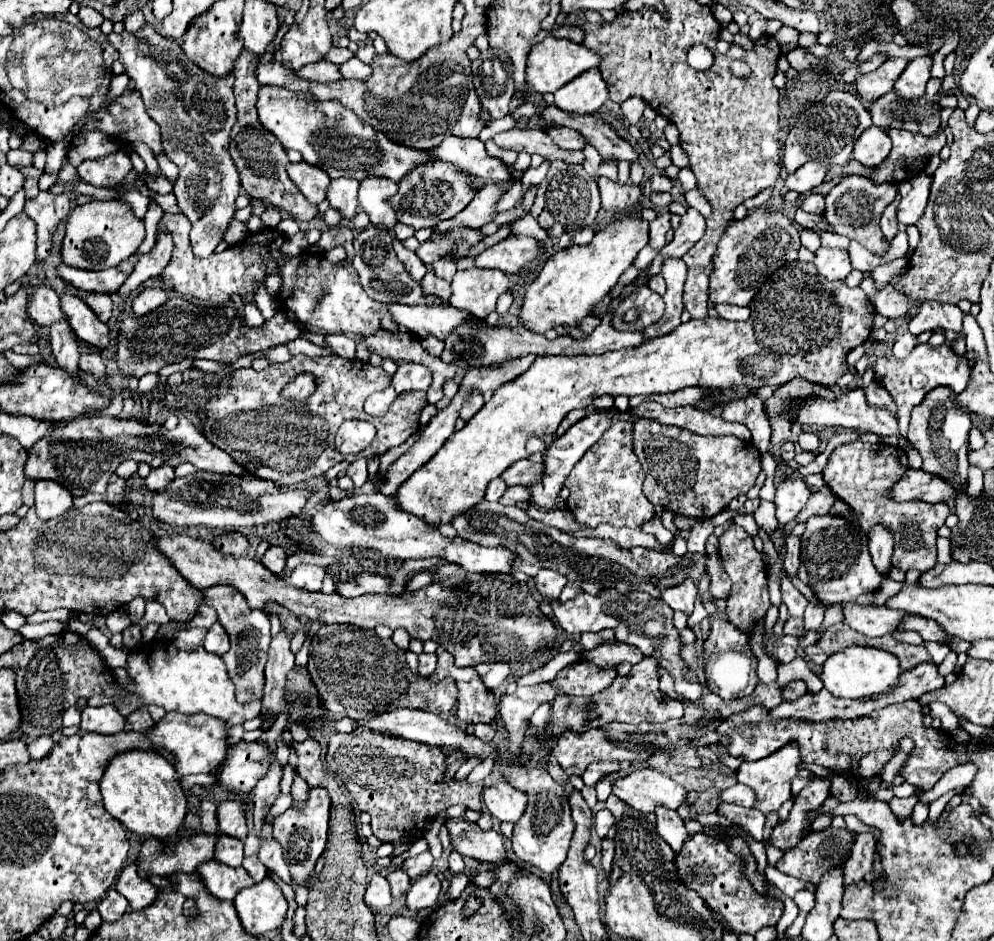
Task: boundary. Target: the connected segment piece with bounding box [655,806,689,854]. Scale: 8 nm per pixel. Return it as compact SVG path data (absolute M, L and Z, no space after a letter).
M659 806L655 810L655 816L657 816L659 836L675 850L675 854L679 854L681 846L685 844L685 838L689 836L687 830L685 830L685 822L677 816L675 810L669 810L669 808L663 808L663 806Z

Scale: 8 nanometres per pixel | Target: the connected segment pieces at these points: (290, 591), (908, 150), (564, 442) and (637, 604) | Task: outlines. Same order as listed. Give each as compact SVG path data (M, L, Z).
M165 536L157 538L157 548L175 564L179 574L195 588L209 588L217 584L229 584L247 598L249 606L263 608L267 602L275 602L279 606L285 606L291 614L297 618L307 618L311 622L321 624L353 624L359 628L373 630L379 624L389 626L391 630L405 628L413 638L419 640L435 640L437 644L445 646L455 656L455 666L477 666L481 662L523 662L537 654L537 650L543 650L547 646L555 644L555 628L553 622L539 610L533 594L529 592L525 582L515 580L509 574L469 574L461 566L453 564L439 564L439 568L433 570L433 582L423 586L417 592L403 592L403 594L363 594L357 598L341 598L339 594L323 594L323 592L307 592L295 588L289 580L281 580L273 576L259 560L253 558L235 558L231 554L223 554L211 544L205 544L197 538L189 536Z
M889 130L887 134L893 140L893 150L869 176L869 180L877 184L905 182L907 178L919 174L929 158L939 154L939 150L945 146L943 130L937 130L933 136L923 136L919 132L913 134L907 130Z
M597 410L593 414L587 414L583 420L579 420L577 424L573 424L563 436L557 436L543 452L543 478L539 480L539 484L531 484L527 486L529 494L531 494L531 504L543 508L543 510L553 510L557 504L557 496L563 488L565 478L569 476L571 468L575 466L575 462L581 460L581 456L601 438L601 434L609 428L611 418L609 418L611 410Z
M601 590L601 594L579 594L567 602L551 602L555 618L559 626L567 634L583 634L583 632L599 632L605 628L613 628L619 632L619 642L637 646L643 656L657 658L659 666L665 668L675 680L675 694L681 702L699 702L703 686L689 674L685 662L681 662L681 640L679 630L673 626L673 610L661 598L649 598L649 594L633 592L633 594L617 594L617 590Z

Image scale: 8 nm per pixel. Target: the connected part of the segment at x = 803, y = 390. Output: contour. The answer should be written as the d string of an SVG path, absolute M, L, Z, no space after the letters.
M795 378L793 382L787 382L783 384L775 394L789 394L789 400L799 400L799 398L807 398L809 394L823 394L823 396L829 396L829 398L835 398L833 390L827 388L827 386L821 386L821 384L811 384L809 380L805 378Z

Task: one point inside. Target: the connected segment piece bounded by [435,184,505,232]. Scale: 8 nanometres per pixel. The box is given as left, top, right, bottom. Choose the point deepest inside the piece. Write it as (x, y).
(481, 209)

